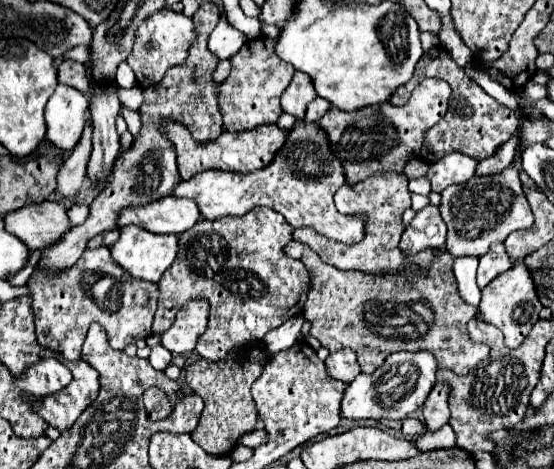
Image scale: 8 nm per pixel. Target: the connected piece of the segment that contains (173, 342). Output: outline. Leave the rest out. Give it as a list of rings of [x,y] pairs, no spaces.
[[[194,299],[194,301],[188,301],[186,305],[182,305],[182,309],[178,311],[176,315],[176,321],[174,325],[162,333],[162,345],[172,351],[172,353],[186,353],[186,351],[192,351],[196,347],[196,341],[198,337],[204,333],[208,325],[208,305],[206,301],[202,299]]]

